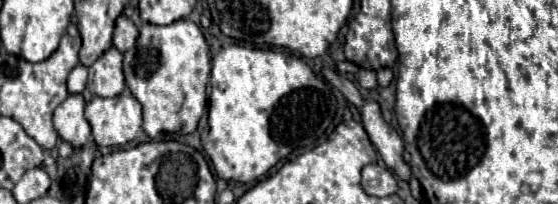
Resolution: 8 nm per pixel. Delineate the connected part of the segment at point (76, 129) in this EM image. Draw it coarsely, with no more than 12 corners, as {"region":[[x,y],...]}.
{"region":[[69,94],[53,114],[57,134],[73,148],[91,136],[85,98]]}

